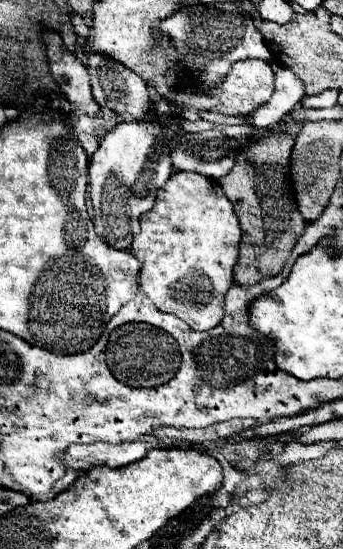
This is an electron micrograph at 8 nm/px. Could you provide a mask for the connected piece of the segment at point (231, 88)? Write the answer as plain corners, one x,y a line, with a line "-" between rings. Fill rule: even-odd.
243,60
235,62
231,74
223,80
223,84
213,86
211,90
205,92
203,98
189,98
189,100
179,100
191,110
213,110
225,116
245,116
253,112
261,102
267,102
273,94
273,70
265,60

